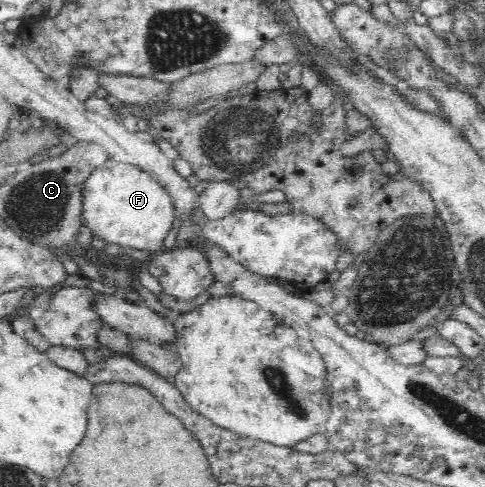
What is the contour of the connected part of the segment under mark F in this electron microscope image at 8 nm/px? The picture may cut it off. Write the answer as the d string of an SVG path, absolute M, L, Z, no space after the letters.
M108 159L84 182L82 216L95 238L123 248L158 253L164 248L173 221L174 206L165 189L138 166Z

